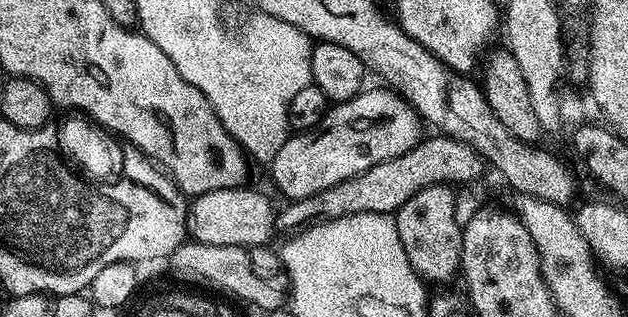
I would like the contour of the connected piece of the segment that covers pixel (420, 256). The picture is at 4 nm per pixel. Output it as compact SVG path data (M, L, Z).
M437 185L423 188L417 195L411 196L395 213L399 240L403 240L403 252L407 252L407 260L411 260L411 268L426 283L449 282L458 277L461 268L461 249L463 248L462 223L457 223L457 198L448 185Z

